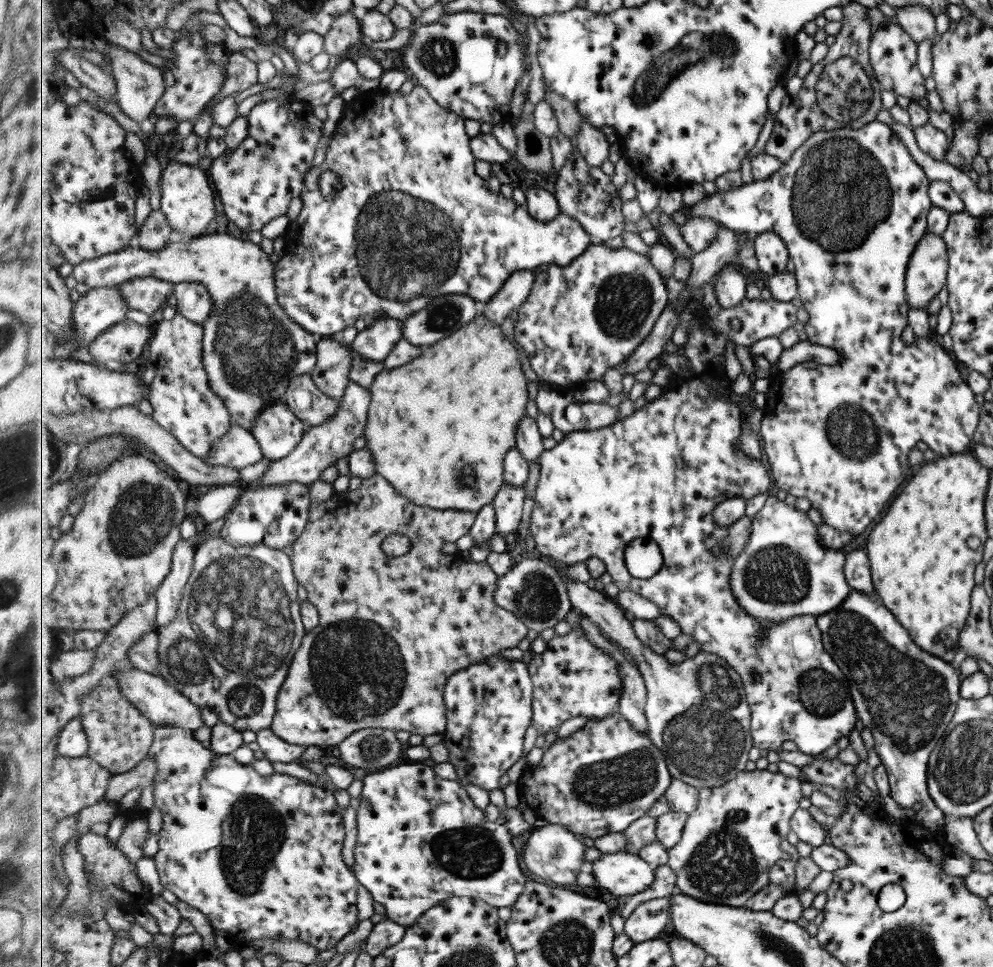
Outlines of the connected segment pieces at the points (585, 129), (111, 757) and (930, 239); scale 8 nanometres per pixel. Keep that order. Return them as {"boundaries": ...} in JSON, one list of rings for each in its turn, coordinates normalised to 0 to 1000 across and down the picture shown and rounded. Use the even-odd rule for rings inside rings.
{"boundaries":[[[[589,121],[584,128],[580,149],[595,173],[604,174],[605,170],[613,163],[615,148],[611,147],[605,133]]],[[[114,698],[99,705],[91,718],[85,718],[81,741],[91,767],[89,781],[114,801],[136,796],[150,782],[157,750],[127,723]]],[[[931,239],[931,243],[917,260],[916,268],[912,273],[910,301],[914,319],[930,321],[934,316],[934,313],[943,306],[948,296],[952,294],[954,276],[954,262],[950,243],[942,244]]]]}

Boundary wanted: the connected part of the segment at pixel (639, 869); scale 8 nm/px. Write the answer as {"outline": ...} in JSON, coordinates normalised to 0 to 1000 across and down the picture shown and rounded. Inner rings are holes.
{"outline":[[[607,882],[596,893],[596,904],[601,914],[631,930],[652,920],[660,912],[660,899],[641,882]]]}

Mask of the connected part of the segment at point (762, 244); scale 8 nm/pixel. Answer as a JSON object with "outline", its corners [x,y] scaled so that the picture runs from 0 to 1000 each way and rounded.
{"outline":[[[769,240],[760,244],[759,248],[760,264],[767,281],[776,286],[793,279],[796,259],[782,241]]]}

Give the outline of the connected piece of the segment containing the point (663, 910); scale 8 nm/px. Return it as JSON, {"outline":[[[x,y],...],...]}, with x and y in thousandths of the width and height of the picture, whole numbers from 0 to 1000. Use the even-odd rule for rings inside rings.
{"outline":[[[679,920],[667,929],[655,930],[644,935],[629,951],[627,964],[640,975],[664,970],[674,956]]]}

